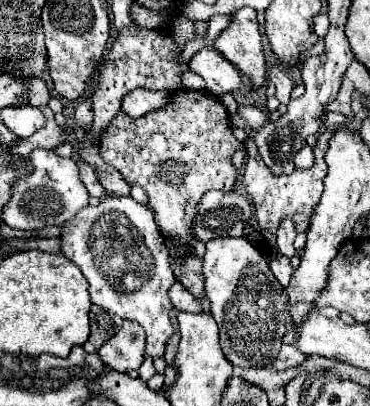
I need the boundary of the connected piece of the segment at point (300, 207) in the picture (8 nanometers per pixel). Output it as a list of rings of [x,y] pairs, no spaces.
[[[323,131],[319,135],[317,145],[313,147],[313,155],[315,155],[315,165],[311,169],[295,169],[289,175],[273,175],[269,171],[269,167],[265,167],[265,163],[259,157],[257,145],[253,141],[253,137],[247,137],[245,147],[247,147],[247,163],[245,163],[245,173],[243,173],[243,185],[247,195],[253,199],[255,205],[255,219],[257,223],[267,229],[269,233],[277,233],[279,223],[285,217],[291,217],[291,221],[295,223],[295,231],[297,233],[307,233],[309,229],[309,219],[313,215],[315,205],[321,199],[323,193],[323,179],[327,175],[327,163],[325,163],[325,151],[329,147],[329,139],[333,137],[333,131]]]

